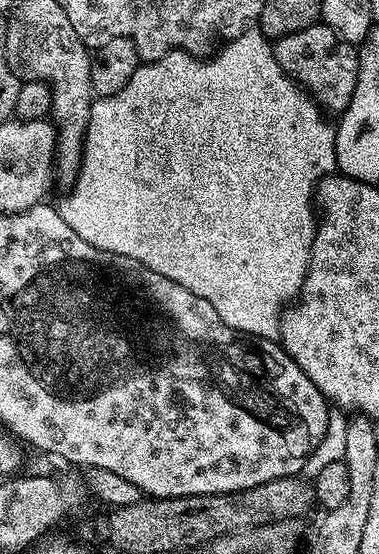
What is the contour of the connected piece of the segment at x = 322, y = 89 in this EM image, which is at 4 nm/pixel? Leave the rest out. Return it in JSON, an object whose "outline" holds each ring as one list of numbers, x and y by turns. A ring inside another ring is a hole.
{"outline":[[322,23,305,27,305,31,297,31,294,35,278,38,274,46,277,63,281,63,283,70,296,83,305,83,320,109,328,114,335,113,334,115,342,115,347,110,349,99,353,99,359,74,356,46,347,41,340,41,338,35]]}

